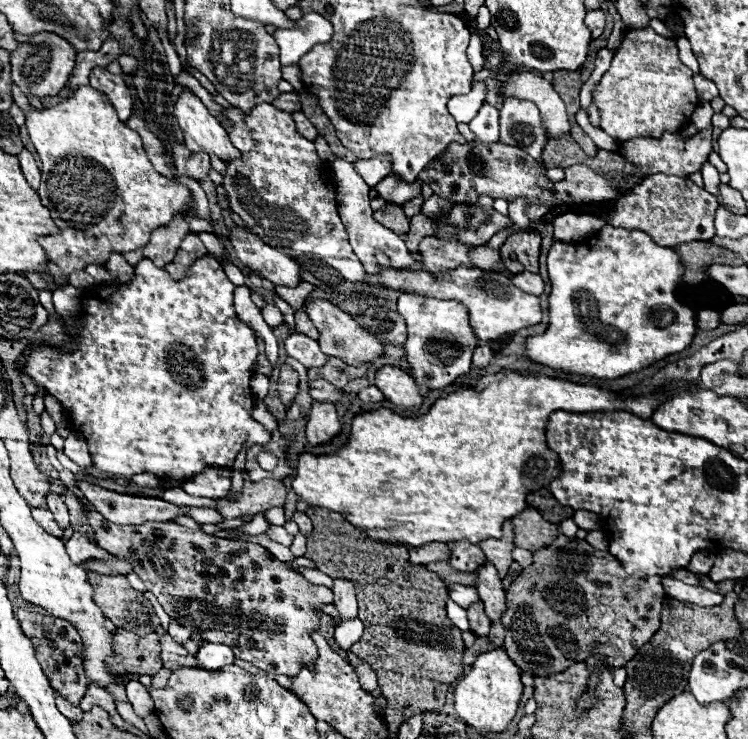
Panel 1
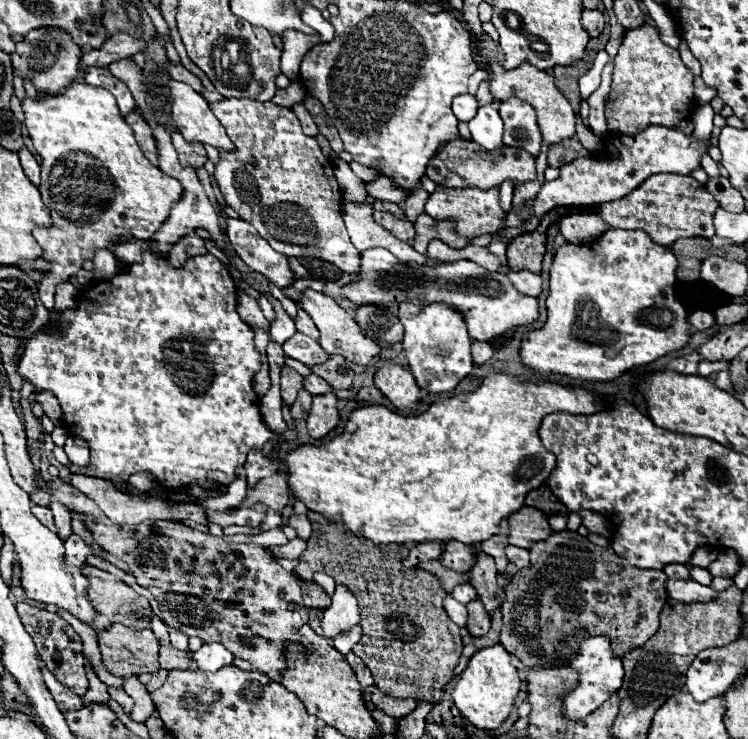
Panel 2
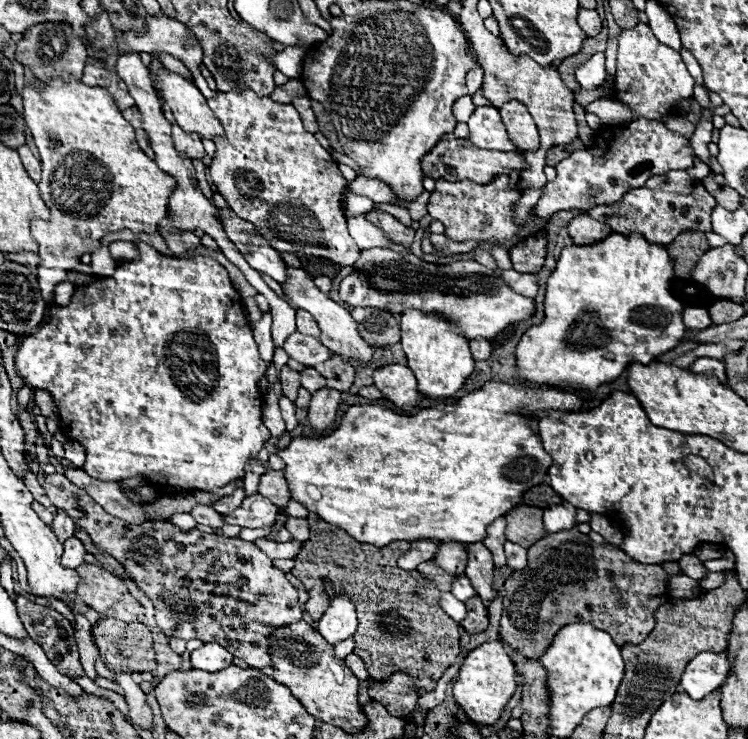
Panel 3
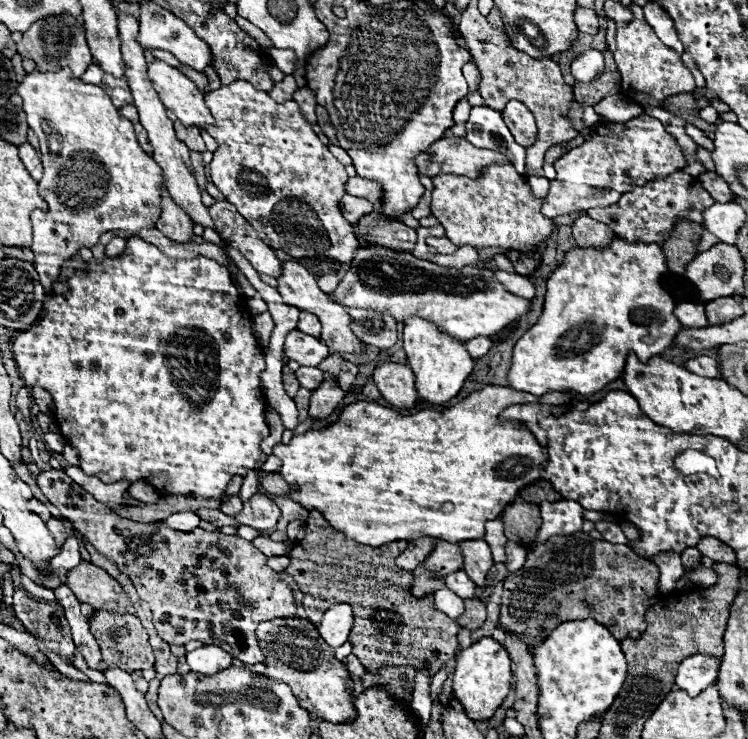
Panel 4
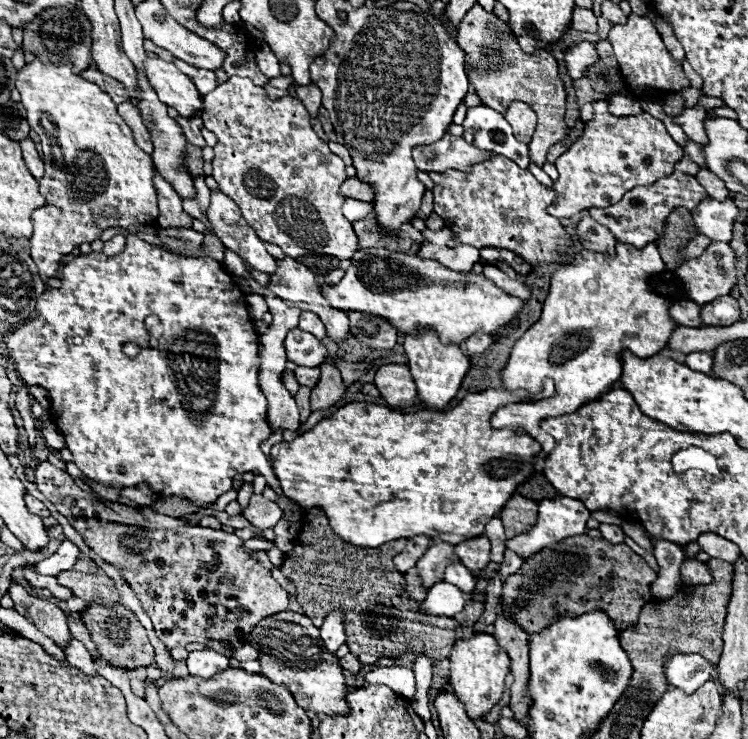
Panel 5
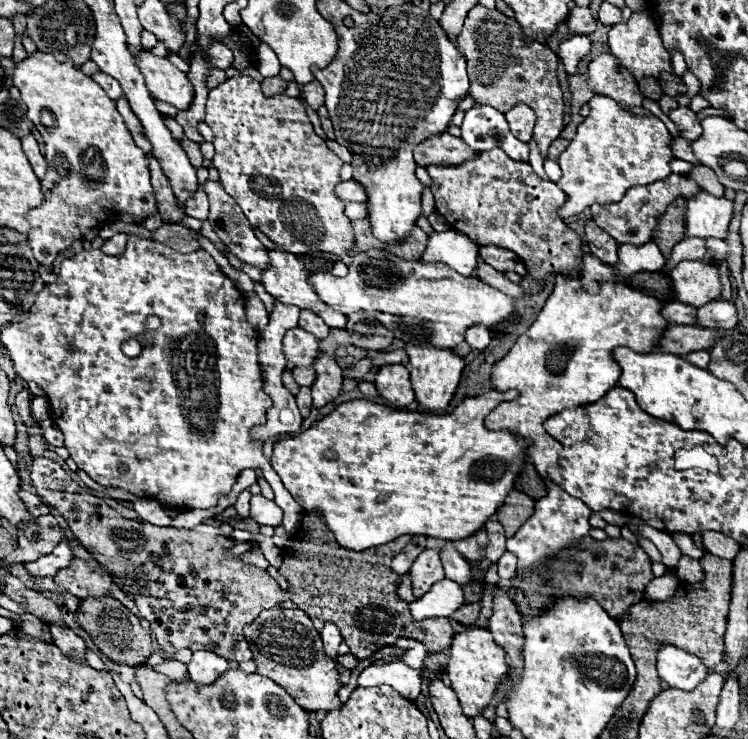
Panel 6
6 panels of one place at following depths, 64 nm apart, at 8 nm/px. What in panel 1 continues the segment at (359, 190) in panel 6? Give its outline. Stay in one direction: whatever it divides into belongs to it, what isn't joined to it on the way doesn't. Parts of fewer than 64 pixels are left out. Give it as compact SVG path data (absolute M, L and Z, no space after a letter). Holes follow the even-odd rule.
M388 176L380 184L376 184L378 196L382 196L386 202L392 204L406 204L408 200L420 196L424 182L416 180L414 184L406 184L404 180L398 180L398 176Z

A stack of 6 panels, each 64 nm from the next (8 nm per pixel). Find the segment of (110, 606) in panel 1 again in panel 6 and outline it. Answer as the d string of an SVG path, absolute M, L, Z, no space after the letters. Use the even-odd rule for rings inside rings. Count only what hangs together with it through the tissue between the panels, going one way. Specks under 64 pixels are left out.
M78 542L70 544L74 550L74 560L68 568L54 576L54 582L82 600L110 596L110 574L82 546L78 546Z

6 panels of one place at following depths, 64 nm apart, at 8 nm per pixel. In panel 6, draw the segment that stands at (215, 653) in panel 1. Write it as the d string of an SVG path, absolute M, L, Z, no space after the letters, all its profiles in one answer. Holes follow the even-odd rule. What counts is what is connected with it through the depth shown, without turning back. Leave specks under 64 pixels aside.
M210 650L194 652L192 660L188 662L190 680L196 684L212 684L226 670L228 670L228 660Z

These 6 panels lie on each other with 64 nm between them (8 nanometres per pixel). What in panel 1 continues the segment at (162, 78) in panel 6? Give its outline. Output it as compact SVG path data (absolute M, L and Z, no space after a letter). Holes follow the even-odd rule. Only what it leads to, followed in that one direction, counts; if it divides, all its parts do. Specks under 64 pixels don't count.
M184 88L178 96L174 116L184 132L184 144L190 148L190 152L214 154L224 162L240 158L240 152L230 142L228 132L190 90Z

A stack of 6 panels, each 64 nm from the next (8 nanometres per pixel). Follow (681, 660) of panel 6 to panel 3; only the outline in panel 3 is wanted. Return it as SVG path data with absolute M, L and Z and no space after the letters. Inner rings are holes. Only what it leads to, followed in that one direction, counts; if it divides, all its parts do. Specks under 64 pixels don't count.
M700 652L698 656L694 656L694 660L686 664L680 686L694 700L702 700L710 692L724 686L730 672L732 666L728 662L728 652Z

